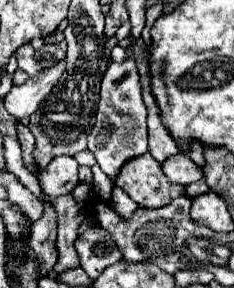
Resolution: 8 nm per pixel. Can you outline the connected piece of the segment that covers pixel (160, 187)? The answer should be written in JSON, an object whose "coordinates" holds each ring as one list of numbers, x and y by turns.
{"coordinates":[[150,153,126,161,116,177,116,185,140,207,162,207,184,195,184,187,170,183,162,173,160,163]]}

